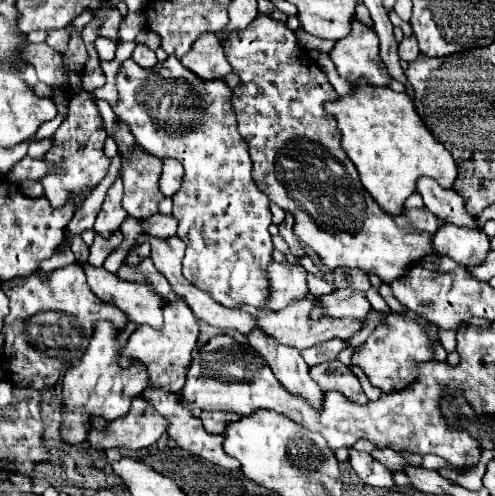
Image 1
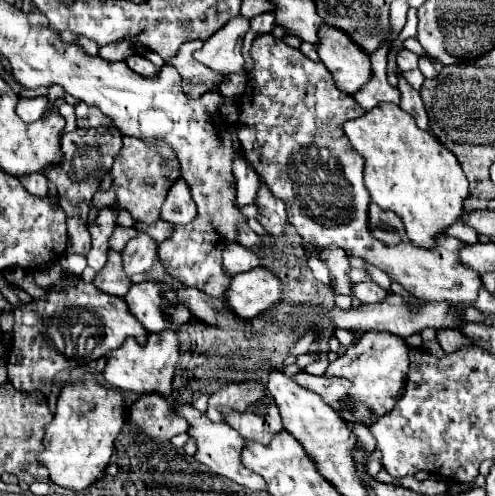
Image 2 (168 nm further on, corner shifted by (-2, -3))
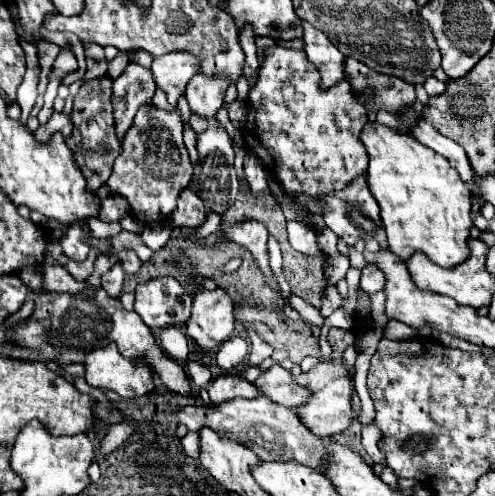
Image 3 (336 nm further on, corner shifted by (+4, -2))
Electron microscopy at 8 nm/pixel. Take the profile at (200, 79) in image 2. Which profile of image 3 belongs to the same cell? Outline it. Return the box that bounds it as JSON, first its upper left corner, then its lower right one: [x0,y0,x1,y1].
[152,51,198,105]

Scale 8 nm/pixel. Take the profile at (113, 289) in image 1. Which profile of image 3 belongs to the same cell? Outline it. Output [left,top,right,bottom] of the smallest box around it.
[134,277,192,329]

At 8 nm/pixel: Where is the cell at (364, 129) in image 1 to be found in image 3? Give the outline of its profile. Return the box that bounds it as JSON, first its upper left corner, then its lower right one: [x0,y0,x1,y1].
[362,123,472,269]

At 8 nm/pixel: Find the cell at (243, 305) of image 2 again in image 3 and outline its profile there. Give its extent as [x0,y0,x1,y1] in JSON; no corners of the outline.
[186,289,234,353]

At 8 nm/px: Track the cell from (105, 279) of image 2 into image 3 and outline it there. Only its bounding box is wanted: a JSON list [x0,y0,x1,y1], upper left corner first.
[66,251,96,281]

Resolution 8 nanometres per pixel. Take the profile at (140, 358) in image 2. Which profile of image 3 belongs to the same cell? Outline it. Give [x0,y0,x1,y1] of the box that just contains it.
[84,345,154,399]

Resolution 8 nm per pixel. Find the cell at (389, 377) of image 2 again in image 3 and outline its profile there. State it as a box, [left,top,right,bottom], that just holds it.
[294,361,352,437]

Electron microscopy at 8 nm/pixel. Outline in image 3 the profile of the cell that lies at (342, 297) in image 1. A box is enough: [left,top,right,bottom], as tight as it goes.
[360,265,386,293]

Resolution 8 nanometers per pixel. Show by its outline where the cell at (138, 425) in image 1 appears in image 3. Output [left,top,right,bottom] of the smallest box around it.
[178,397,328,471]

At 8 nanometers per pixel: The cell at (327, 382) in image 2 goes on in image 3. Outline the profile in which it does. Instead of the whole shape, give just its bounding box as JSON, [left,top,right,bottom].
[254,365,306,407]

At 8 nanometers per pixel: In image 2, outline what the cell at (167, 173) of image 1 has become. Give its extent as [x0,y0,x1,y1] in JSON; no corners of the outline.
[162,178,196,224]

